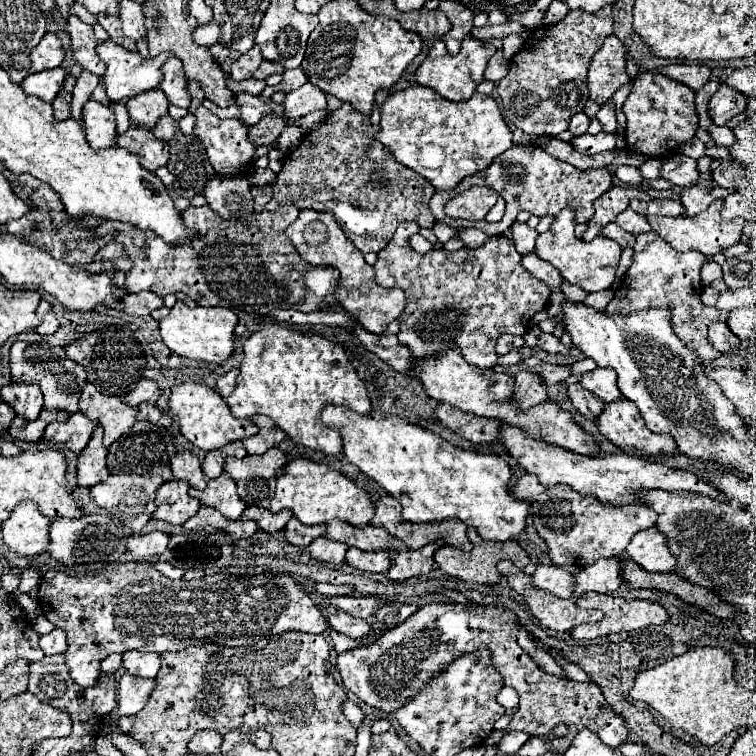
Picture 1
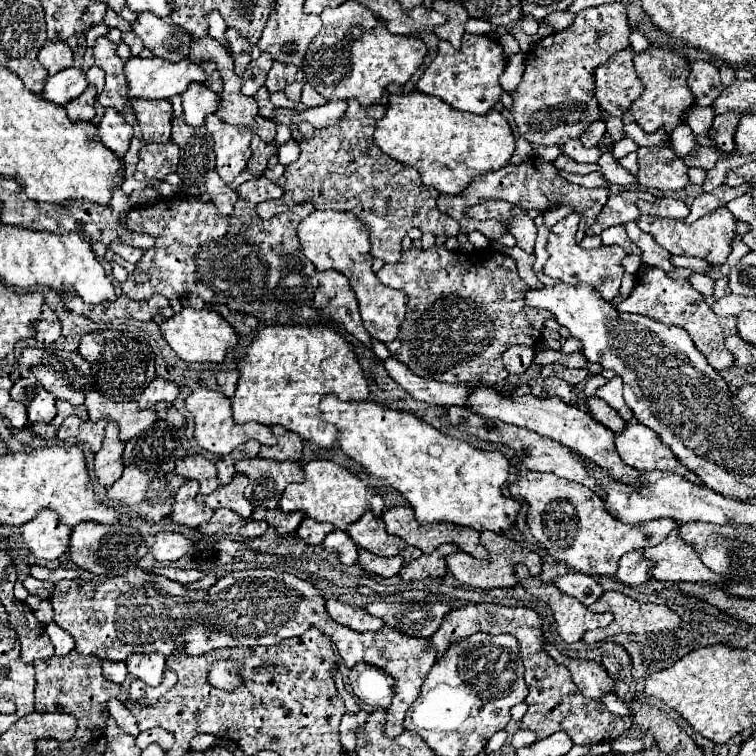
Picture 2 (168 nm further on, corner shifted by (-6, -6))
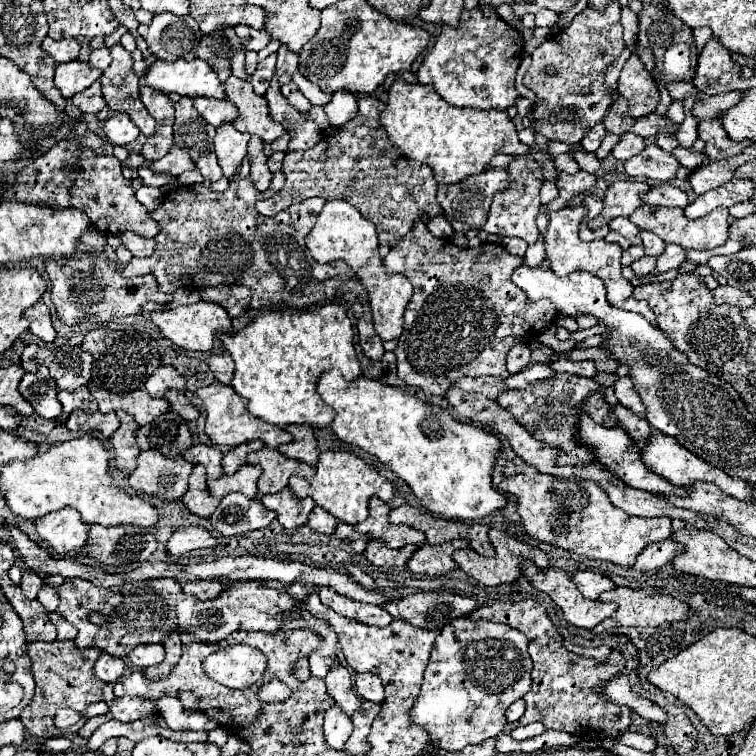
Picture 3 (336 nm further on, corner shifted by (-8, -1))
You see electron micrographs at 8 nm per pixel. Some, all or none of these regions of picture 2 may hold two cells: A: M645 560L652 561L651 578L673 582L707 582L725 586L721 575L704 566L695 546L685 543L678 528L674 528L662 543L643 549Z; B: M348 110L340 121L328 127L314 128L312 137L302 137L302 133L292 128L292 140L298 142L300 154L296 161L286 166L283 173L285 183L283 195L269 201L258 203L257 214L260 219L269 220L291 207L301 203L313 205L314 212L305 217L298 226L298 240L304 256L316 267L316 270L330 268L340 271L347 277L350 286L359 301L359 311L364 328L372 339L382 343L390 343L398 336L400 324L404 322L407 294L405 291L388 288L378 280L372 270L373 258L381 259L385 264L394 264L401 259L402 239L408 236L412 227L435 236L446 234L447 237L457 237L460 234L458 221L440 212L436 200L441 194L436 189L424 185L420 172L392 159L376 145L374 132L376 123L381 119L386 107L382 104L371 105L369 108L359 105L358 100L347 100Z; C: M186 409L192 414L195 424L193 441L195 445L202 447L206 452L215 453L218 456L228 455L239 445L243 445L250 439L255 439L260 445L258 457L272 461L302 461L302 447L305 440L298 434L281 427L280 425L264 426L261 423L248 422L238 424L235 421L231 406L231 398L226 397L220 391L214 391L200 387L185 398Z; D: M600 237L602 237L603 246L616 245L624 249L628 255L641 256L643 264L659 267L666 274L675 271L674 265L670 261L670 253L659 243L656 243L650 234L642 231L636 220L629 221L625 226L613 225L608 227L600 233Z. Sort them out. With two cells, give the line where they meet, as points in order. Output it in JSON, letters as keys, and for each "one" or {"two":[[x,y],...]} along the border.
{"A":"one","B":{"two":[[315,210],[334,208],[350,212],[364,226],[368,233],[372,258]]},"C":{"two":[[271,426],[270,428],[274,433],[276,443],[272,446],[262,446]]},"D":{"two":[[625,226],[627,236],[640,249],[641,255]]}}

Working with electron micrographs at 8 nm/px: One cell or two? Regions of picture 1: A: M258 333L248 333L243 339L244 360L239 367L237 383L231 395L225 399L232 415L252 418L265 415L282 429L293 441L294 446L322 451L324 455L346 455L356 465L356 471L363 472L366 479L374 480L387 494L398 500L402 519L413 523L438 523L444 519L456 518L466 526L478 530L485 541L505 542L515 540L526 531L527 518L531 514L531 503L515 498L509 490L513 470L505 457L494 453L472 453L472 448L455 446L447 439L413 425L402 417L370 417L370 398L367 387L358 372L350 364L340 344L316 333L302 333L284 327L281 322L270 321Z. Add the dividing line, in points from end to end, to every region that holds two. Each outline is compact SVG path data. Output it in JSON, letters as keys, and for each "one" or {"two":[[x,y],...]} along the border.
{"A":{"two":[[369,415],[333,404],[321,412],[321,420],[338,433],[342,454]]}}

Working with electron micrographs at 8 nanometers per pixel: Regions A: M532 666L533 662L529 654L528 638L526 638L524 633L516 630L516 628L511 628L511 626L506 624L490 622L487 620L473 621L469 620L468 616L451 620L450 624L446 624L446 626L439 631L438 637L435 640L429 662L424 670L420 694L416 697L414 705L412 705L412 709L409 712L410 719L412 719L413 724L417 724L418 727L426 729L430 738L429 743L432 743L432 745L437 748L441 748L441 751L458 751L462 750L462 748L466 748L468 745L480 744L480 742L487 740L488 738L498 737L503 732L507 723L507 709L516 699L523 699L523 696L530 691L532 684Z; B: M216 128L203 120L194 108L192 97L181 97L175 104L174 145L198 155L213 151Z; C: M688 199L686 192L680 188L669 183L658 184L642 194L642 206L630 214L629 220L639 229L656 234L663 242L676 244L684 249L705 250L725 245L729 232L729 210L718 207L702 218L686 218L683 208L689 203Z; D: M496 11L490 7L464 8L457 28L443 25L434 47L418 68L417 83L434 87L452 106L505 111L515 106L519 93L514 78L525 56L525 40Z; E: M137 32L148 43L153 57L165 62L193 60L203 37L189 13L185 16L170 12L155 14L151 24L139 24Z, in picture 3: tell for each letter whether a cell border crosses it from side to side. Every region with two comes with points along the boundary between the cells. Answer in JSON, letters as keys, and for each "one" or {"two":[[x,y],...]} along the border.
{"A":"one","B":"one","C":{"two":[[643,203],[674,206],[682,209]]},"D":"one","E":"one"}

